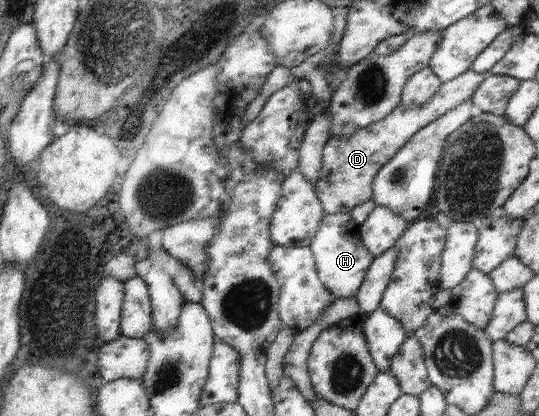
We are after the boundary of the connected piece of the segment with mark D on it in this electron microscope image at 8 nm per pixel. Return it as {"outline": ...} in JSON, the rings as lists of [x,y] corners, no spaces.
{"outline":[[[469,69],[453,80],[442,83],[439,92],[425,106],[405,108],[400,104],[389,113],[389,116],[367,128],[359,128],[343,138],[330,136],[322,150],[319,180],[314,189],[323,206],[324,214],[347,214],[357,205],[370,201],[373,198],[372,182],[377,172],[380,172],[381,168],[411,140],[415,132],[472,98],[475,90],[489,75],[490,72],[477,74],[475,70]]]}

